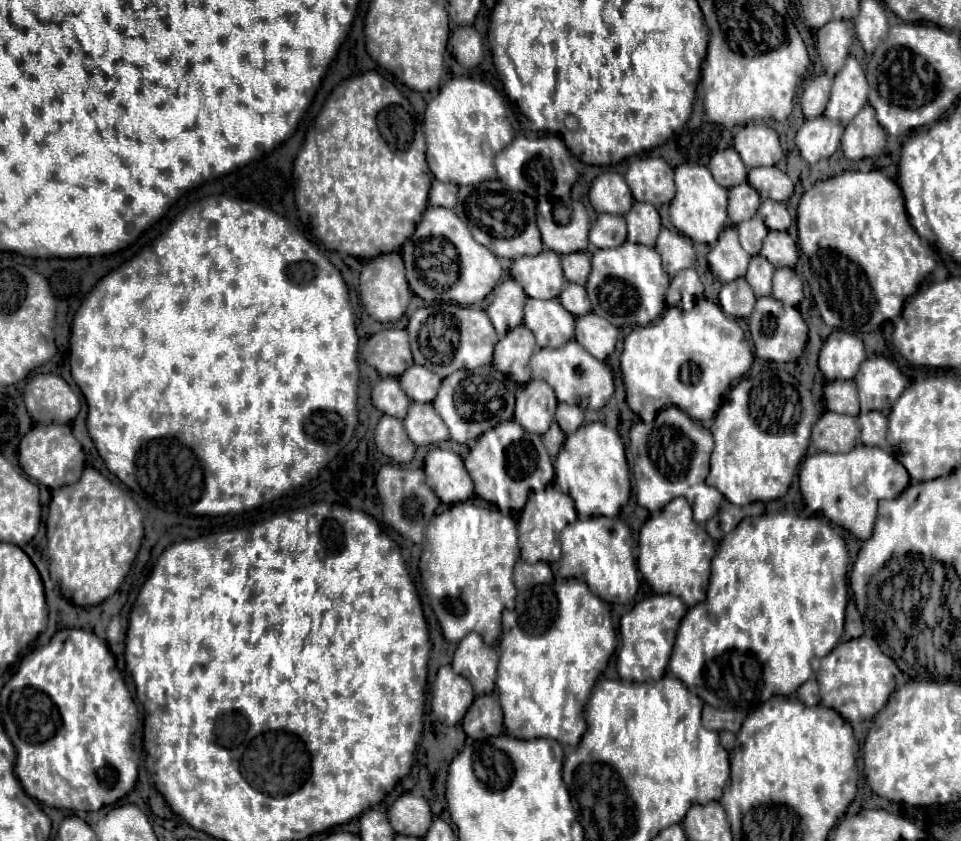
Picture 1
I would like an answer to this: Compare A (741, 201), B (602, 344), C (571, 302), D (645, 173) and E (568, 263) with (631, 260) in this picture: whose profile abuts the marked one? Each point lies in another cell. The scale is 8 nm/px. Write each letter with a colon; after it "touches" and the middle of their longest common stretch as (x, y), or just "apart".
A: apart
B: touches (606, 319)
C: touches (588, 298)
D: apart
E: touches (590, 270)

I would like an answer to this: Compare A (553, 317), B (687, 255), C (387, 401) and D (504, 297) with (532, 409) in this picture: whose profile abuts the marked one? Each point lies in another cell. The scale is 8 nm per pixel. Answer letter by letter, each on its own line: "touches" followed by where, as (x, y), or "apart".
A: apart
B: apart
C: apart
D: apart

